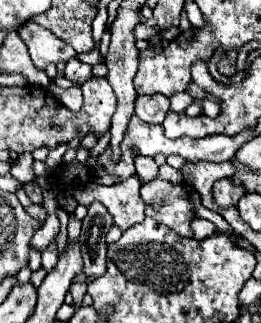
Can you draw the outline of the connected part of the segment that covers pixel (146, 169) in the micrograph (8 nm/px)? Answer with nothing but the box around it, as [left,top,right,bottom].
[136,156,158,182]

